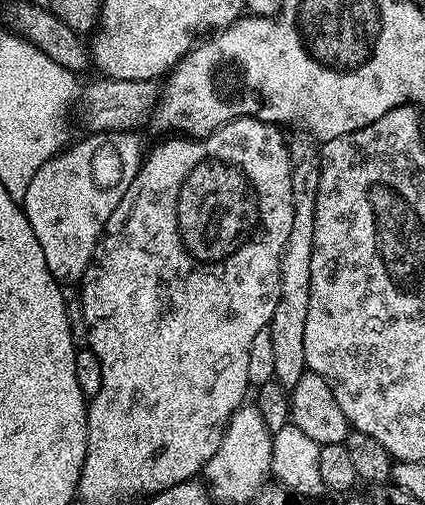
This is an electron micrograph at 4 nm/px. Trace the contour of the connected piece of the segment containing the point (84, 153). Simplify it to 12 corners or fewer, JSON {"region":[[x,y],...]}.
{"region":[[89,133],[31,177],[23,210],[47,269],[80,284],[141,167]]}

